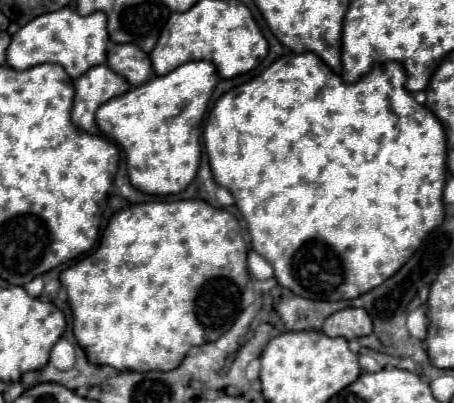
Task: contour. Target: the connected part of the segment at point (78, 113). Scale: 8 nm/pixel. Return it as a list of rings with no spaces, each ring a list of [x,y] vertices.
[[[106,64],[90,68],[90,72],[82,74],[78,80],[74,80],[74,108],[72,108],[72,122],[88,132],[94,126],[94,114],[96,110],[106,104],[108,100],[122,96],[128,92],[130,84],[122,80],[116,72],[110,72]]]

